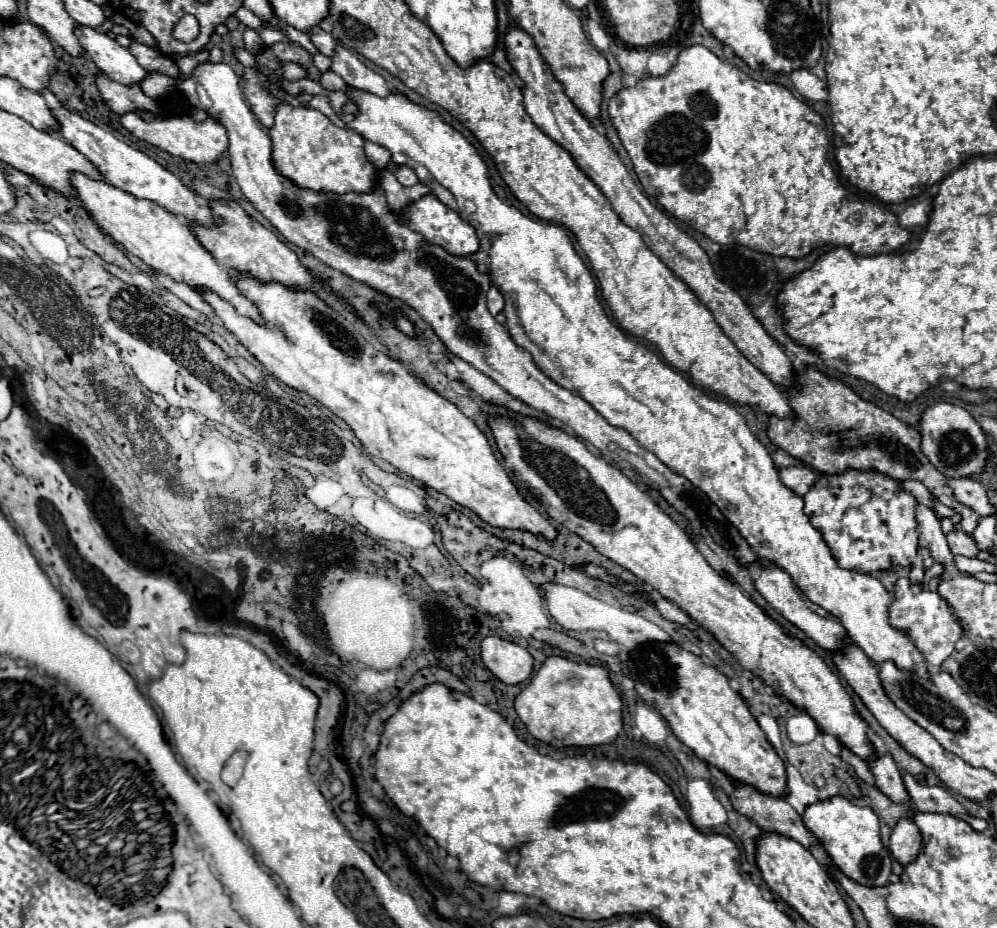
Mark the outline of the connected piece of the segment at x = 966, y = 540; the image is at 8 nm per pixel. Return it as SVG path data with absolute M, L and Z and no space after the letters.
M951 532L947 536L949 548L955 556L967 556L967 558L975 558L979 554L979 548L975 546L975 540L965 534L965 532Z

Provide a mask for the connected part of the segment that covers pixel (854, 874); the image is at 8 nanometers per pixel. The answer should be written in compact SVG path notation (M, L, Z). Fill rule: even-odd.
M843 796L815 802L803 812L807 830L823 844L833 864L851 880L863 886L885 886L891 876L891 854L879 838L879 820L871 808L855 806Z

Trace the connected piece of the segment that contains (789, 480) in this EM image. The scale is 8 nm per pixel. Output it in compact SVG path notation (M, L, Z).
M803 466L803 468L781 468L779 470L779 476L781 476L781 482L791 488L795 494L799 496L805 496L807 490L817 482L817 472Z

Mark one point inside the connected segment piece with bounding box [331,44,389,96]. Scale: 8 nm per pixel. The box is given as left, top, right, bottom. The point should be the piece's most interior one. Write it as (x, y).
(344, 62)

